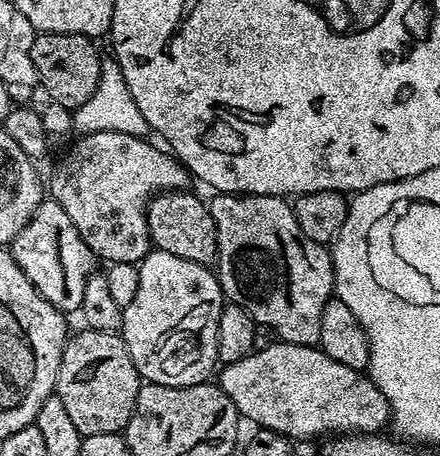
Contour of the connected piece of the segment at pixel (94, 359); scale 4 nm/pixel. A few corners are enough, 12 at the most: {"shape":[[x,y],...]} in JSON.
{"shape":[[117,332],[65,341],[55,394],[82,437],[124,433],[143,383]]}

